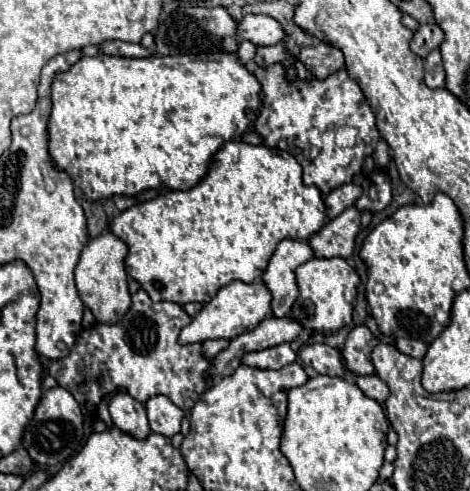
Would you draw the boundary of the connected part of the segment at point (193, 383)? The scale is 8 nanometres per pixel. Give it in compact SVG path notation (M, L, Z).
M138 290L132 294L132 306L120 324L96 324L82 330L72 352L66 358L54 360L48 374L80 402L86 414L94 414L100 398L116 388L126 390L142 404L150 396L164 394L180 410L188 412L210 386L208 370L212 364L204 356L202 344L178 342L180 330L190 320L180 304L152 302L144 290Z

